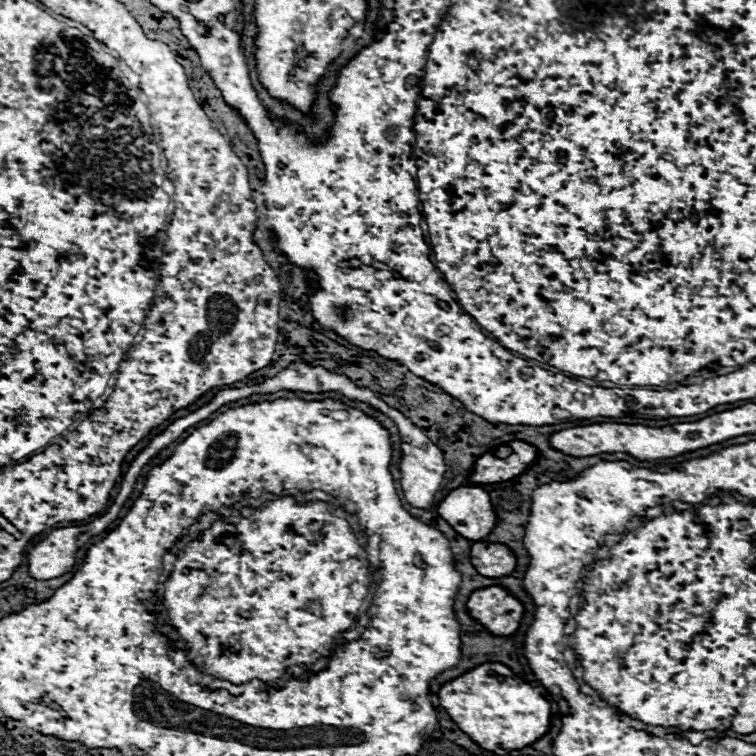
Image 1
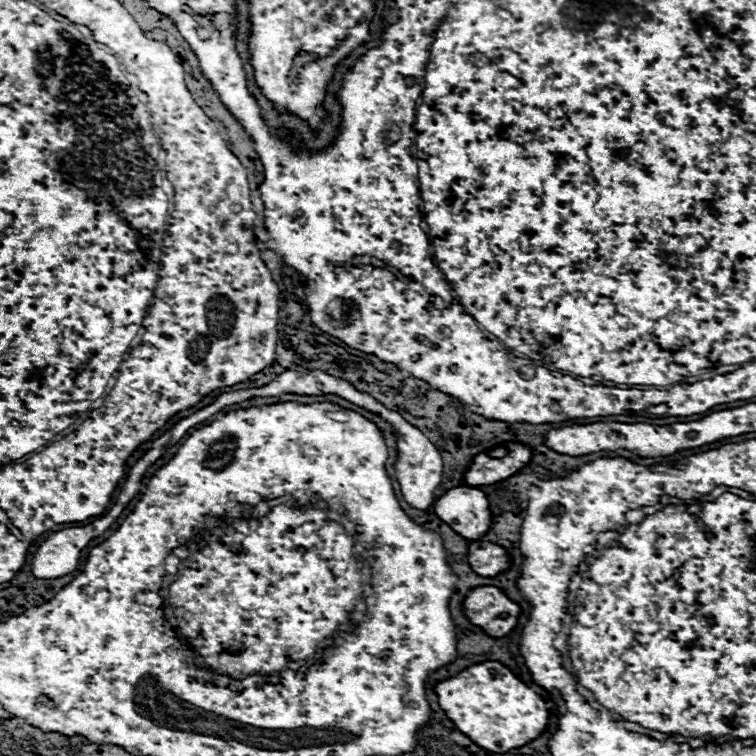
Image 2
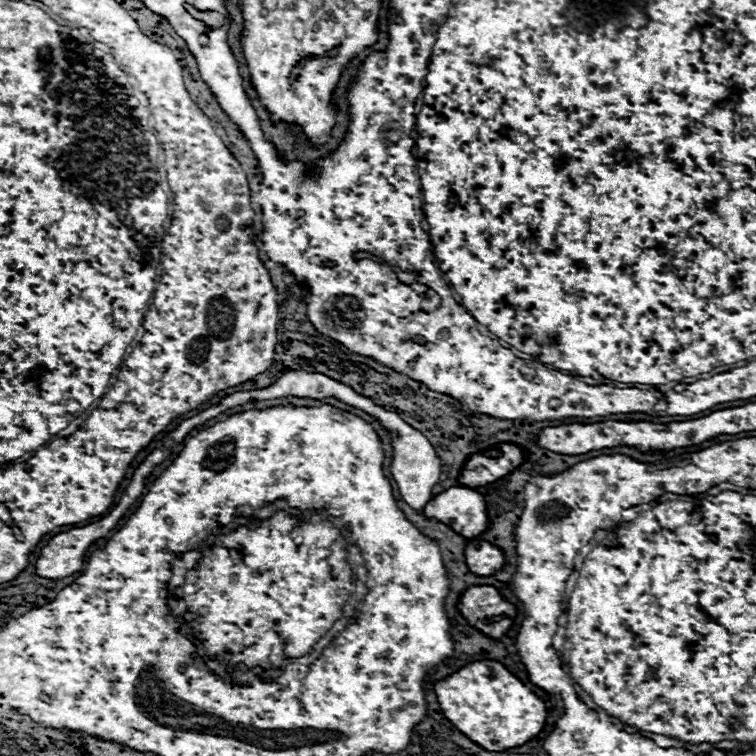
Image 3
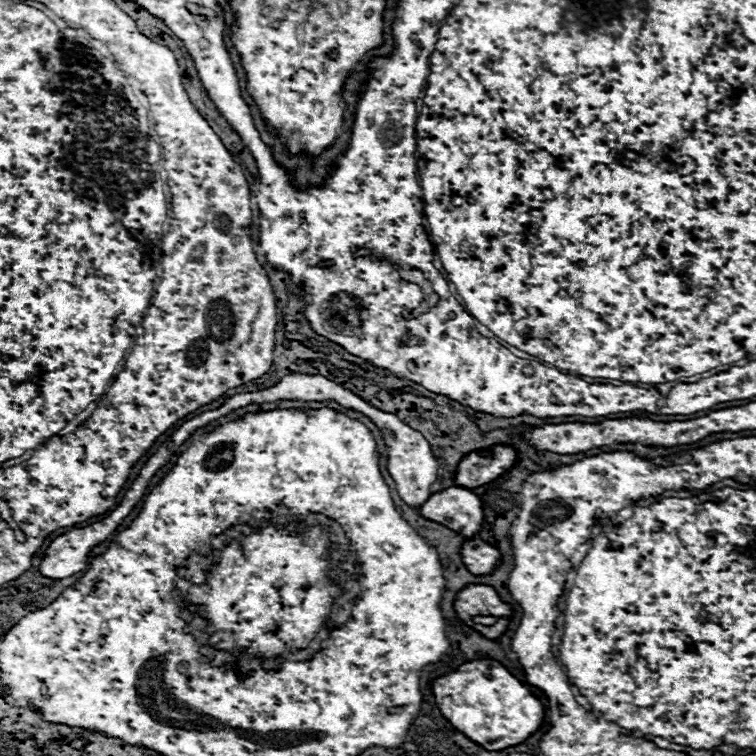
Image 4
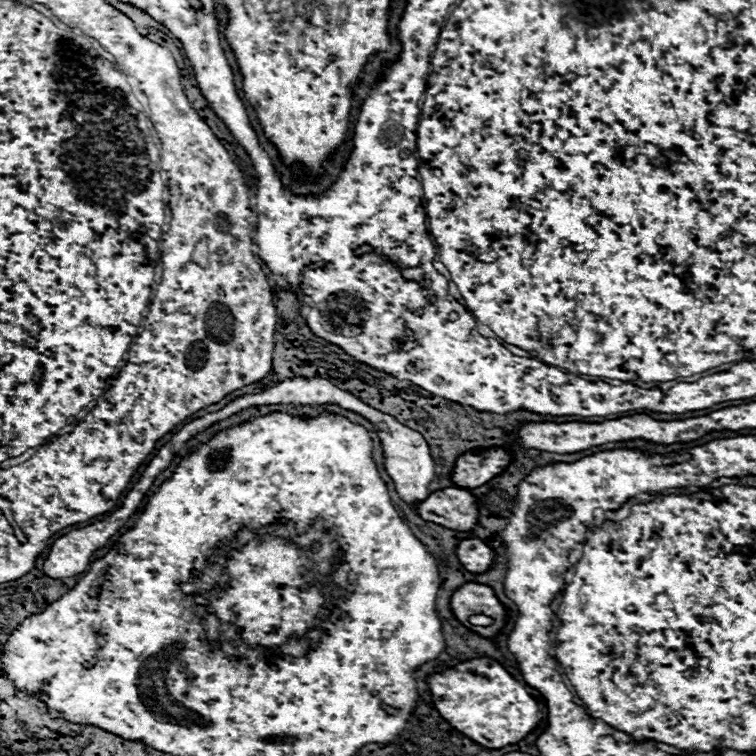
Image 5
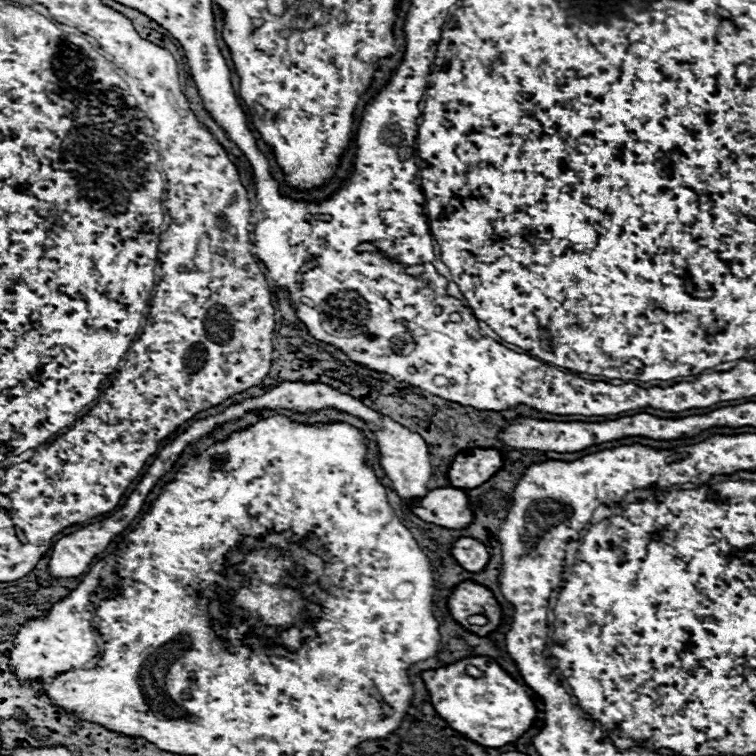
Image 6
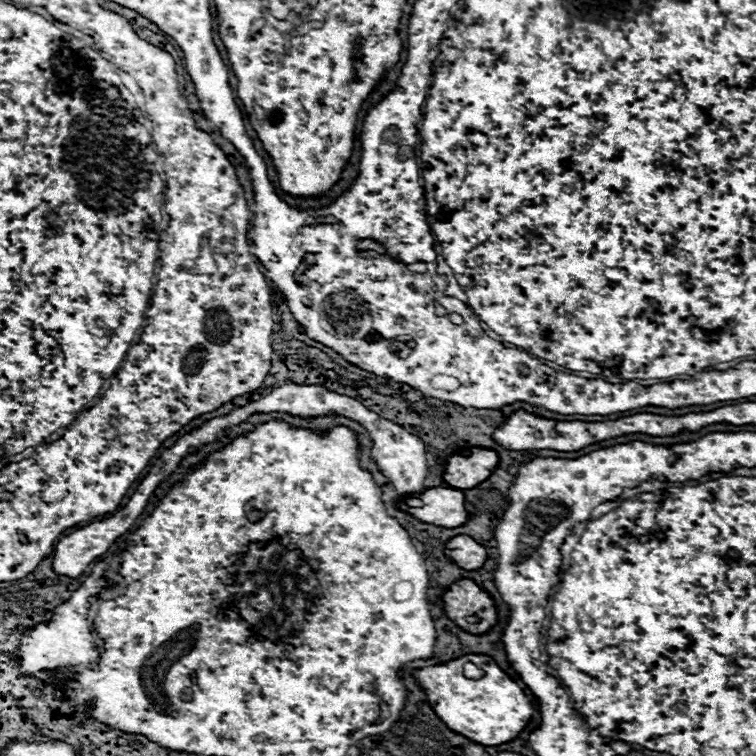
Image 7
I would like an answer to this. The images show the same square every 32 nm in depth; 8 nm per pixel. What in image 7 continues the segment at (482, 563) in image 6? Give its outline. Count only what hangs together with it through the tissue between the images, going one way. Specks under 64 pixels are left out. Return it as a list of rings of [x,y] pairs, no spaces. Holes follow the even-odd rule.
[[[456,536],[446,544],[446,556],[464,570],[480,570],[488,558],[486,548],[470,536]]]

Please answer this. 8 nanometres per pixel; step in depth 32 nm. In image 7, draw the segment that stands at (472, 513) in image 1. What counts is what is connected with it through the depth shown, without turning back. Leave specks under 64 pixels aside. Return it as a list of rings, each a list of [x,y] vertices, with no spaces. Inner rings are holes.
[[[428,488],[424,494],[420,494],[420,500],[420,508],[408,508],[404,502],[400,504],[400,508],[420,522],[432,522],[436,526],[458,528],[468,520],[464,494],[456,488]]]

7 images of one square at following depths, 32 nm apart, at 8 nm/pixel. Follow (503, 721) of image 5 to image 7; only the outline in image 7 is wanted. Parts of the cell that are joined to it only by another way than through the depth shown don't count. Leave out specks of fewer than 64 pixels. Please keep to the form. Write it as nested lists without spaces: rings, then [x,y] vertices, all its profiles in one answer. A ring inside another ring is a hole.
[[[468,654],[458,660],[440,666],[428,666],[414,676],[420,680],[426,690],[428,702],[434,706],[438,718],[454,732],[482,744],[482,746],[498,746],[514,740],[532,720],[534,704],[526,696],[526,692],[490,658],[484,654]],[[472,662],[484,670],[484,676],[474,680],[464,676],[464,664]]]

